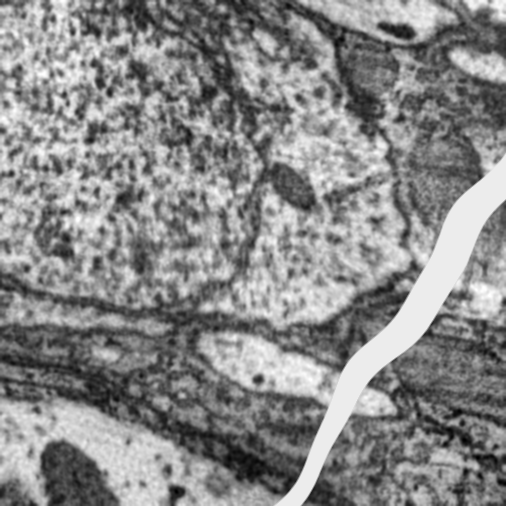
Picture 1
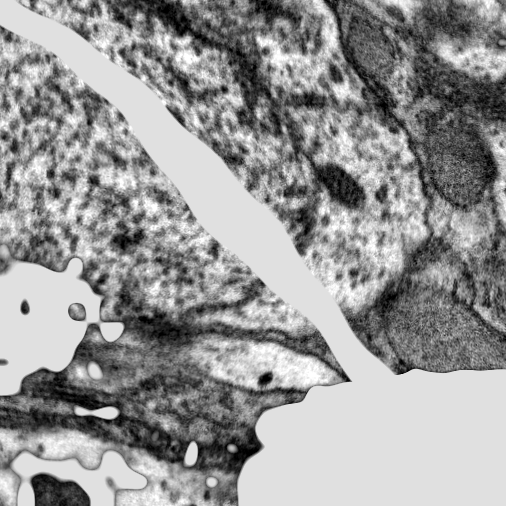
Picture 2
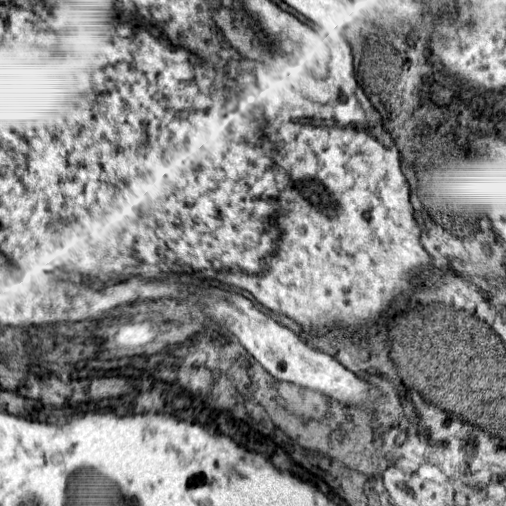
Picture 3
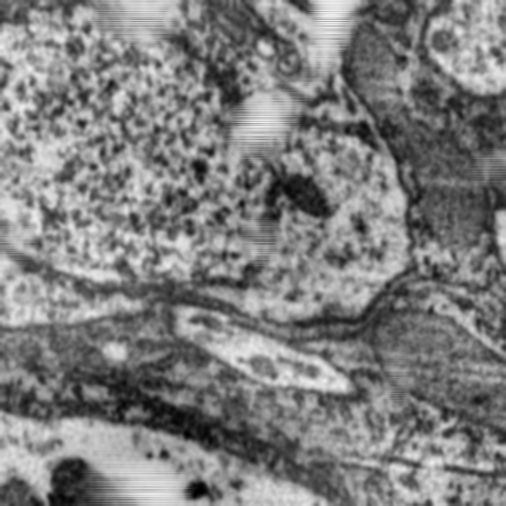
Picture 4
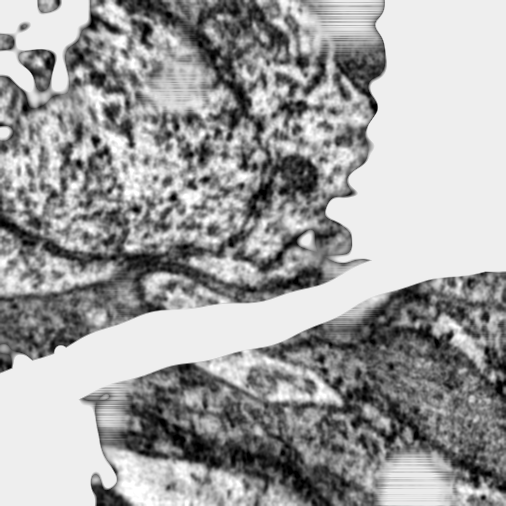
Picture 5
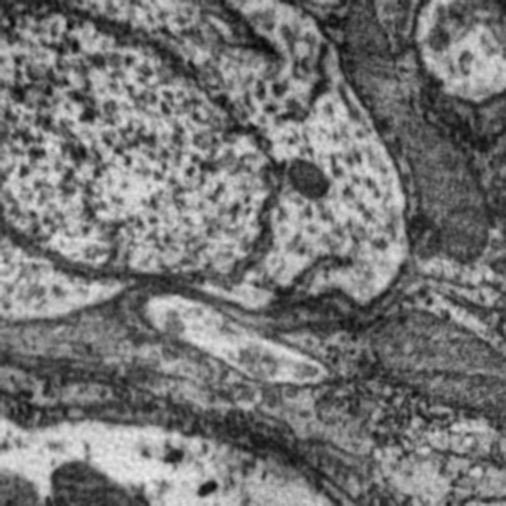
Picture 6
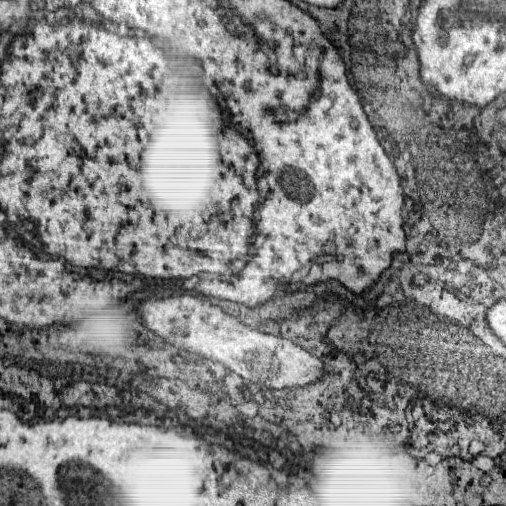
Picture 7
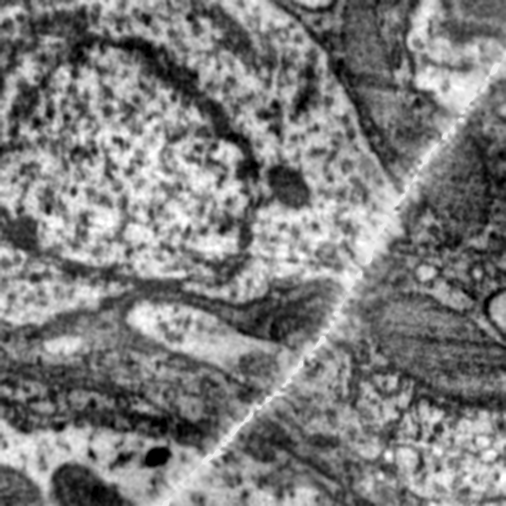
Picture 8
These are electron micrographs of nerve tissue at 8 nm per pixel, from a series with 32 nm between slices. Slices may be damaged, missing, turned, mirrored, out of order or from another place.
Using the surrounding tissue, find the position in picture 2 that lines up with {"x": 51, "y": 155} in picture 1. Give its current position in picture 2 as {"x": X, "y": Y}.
{"x": 49, "y": 173}

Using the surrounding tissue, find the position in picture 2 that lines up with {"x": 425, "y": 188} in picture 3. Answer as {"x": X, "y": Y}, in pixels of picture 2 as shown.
{"x": 435, "y": 164}

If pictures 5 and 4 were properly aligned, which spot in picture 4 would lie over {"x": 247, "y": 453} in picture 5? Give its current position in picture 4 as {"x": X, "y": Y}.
{"x": 227, "y": 430}

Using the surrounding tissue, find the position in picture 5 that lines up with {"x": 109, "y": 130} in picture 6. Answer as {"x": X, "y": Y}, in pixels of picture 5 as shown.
{"x": 115, "y": 102}

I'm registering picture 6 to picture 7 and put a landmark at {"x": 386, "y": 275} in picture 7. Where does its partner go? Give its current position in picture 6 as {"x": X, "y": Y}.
{"x": 393, "y": 282}

